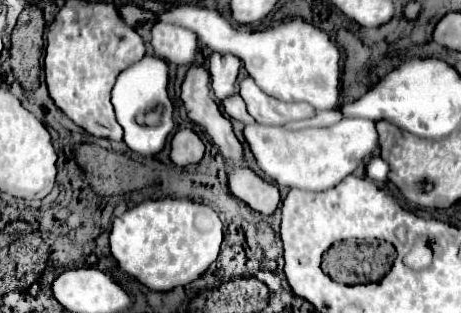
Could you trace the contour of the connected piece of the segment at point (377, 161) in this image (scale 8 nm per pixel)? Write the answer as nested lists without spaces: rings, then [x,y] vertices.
[[[373,156],[367,166],[367,176],[375,182],[387,182],[387,174],[389,174],[389,164],[381,156]]]

